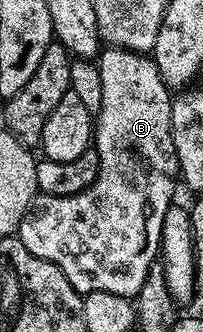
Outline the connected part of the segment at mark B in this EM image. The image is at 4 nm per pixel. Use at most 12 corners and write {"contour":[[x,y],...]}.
{"contour":[[105,47],[98,178],[18,238],[81,294],[135,298],[178,185],[173,93]]}

